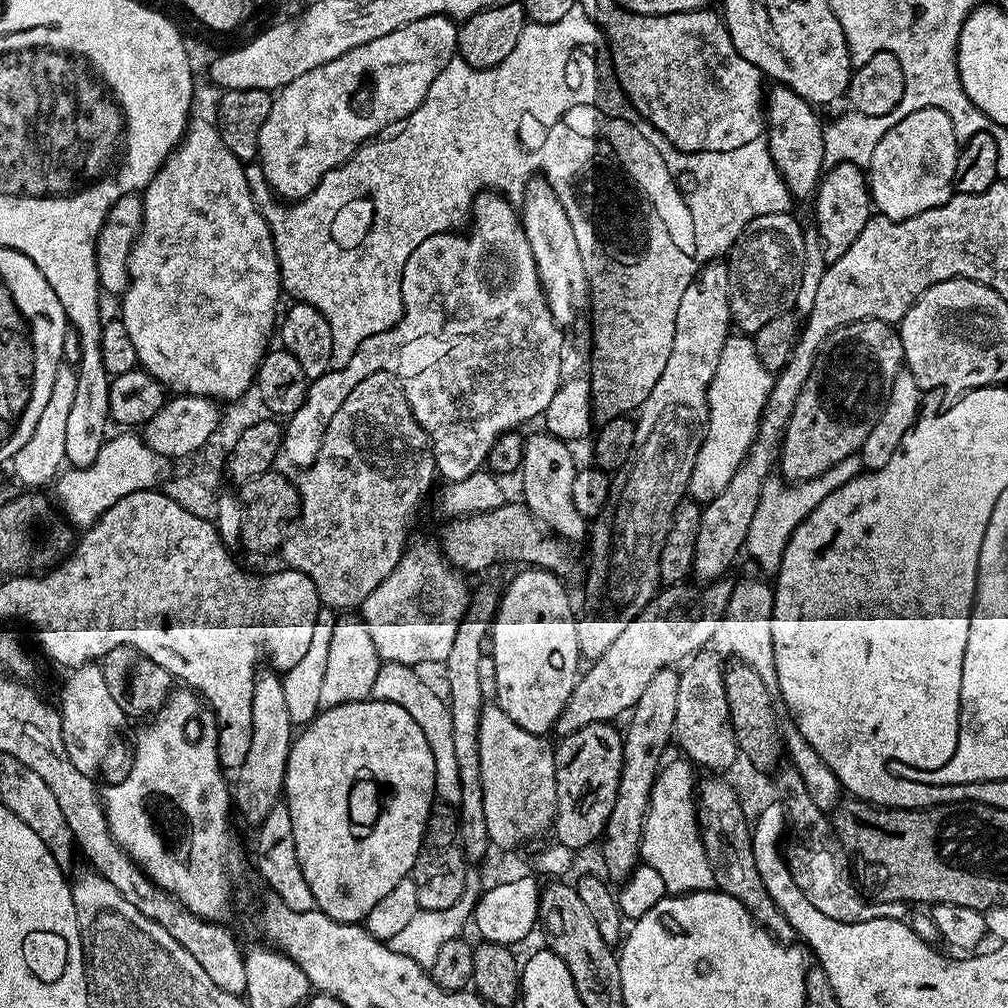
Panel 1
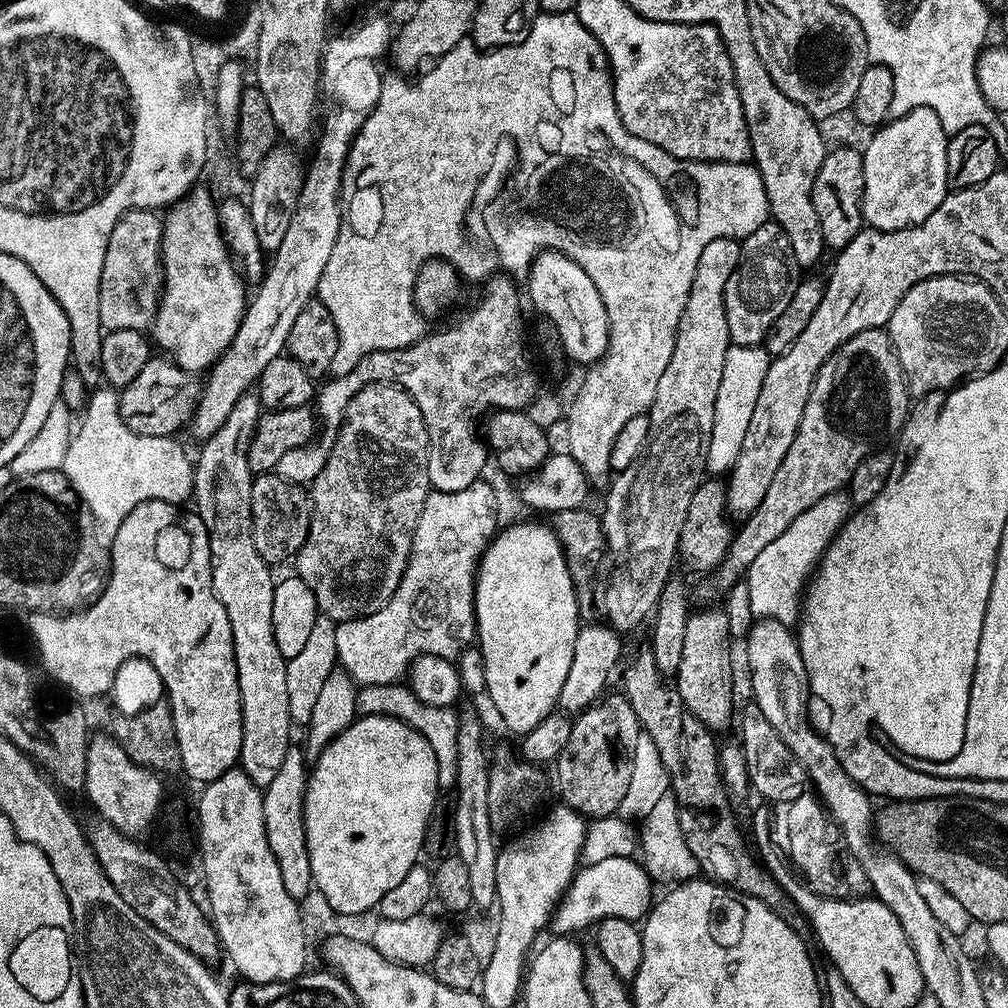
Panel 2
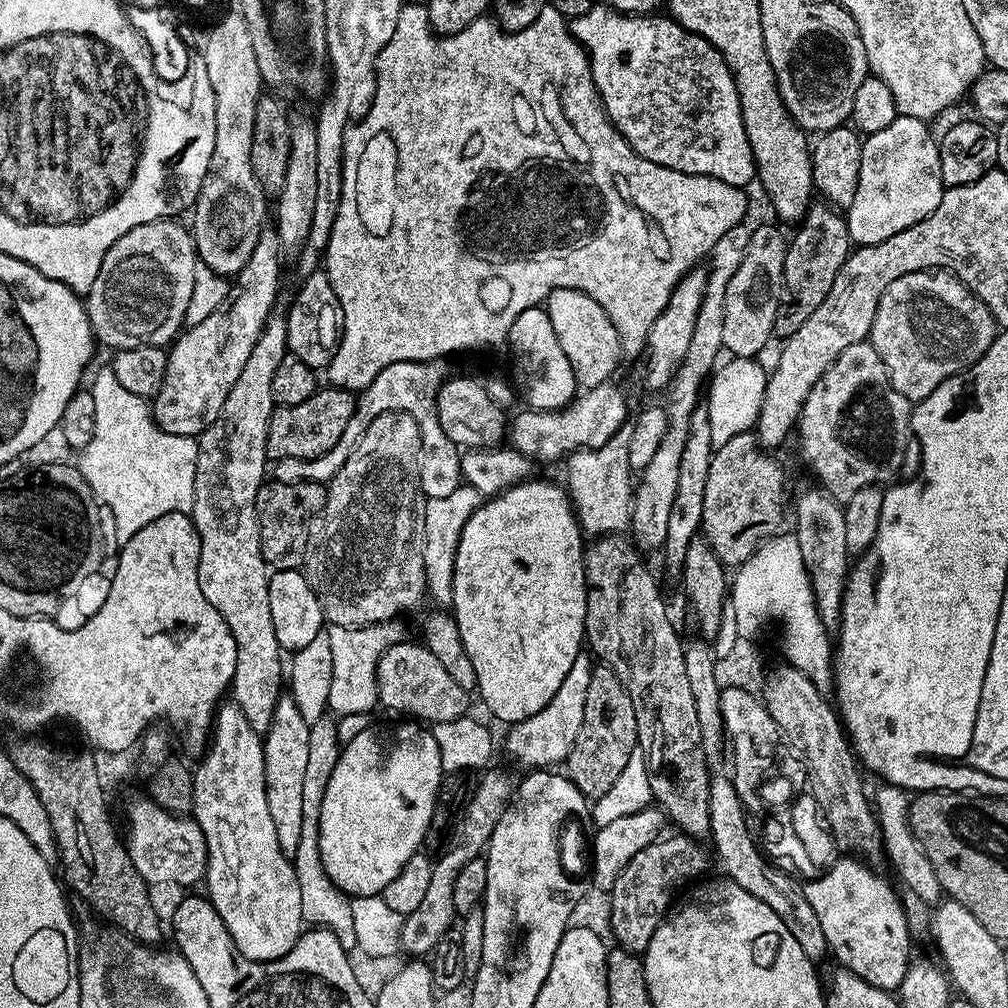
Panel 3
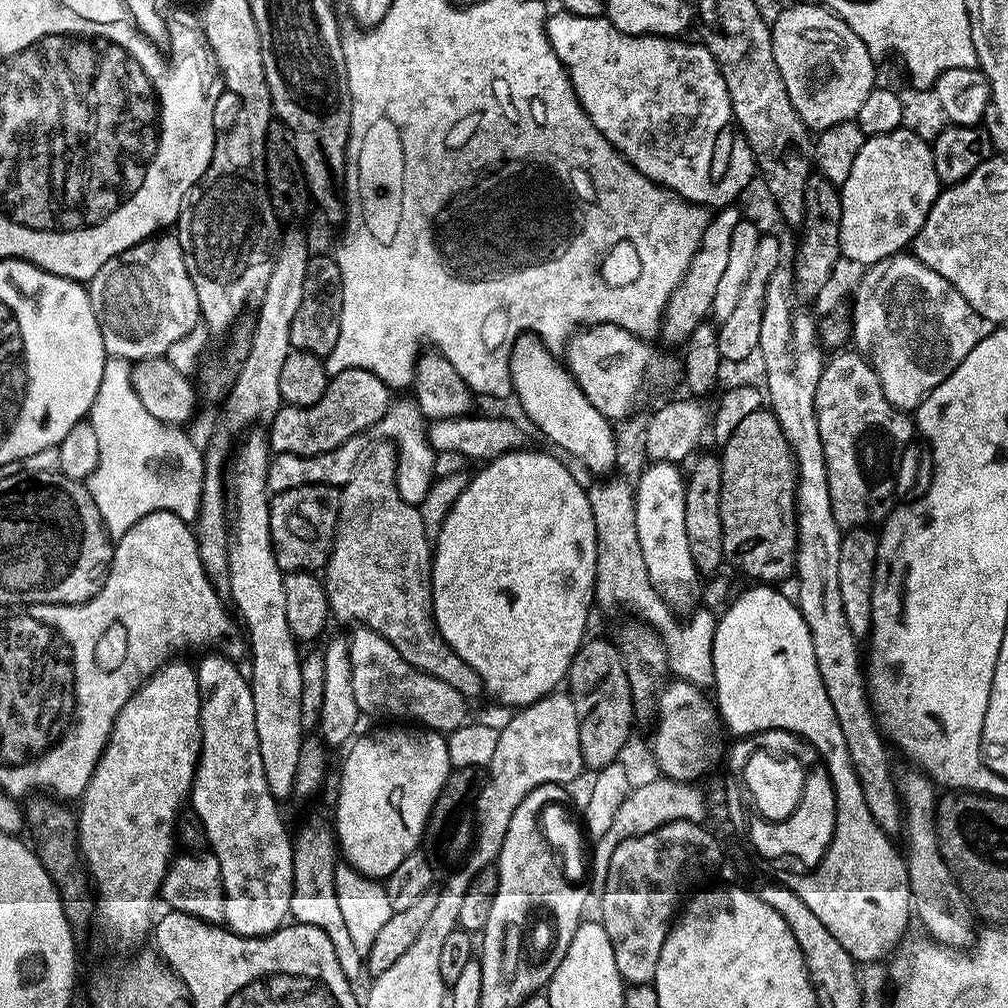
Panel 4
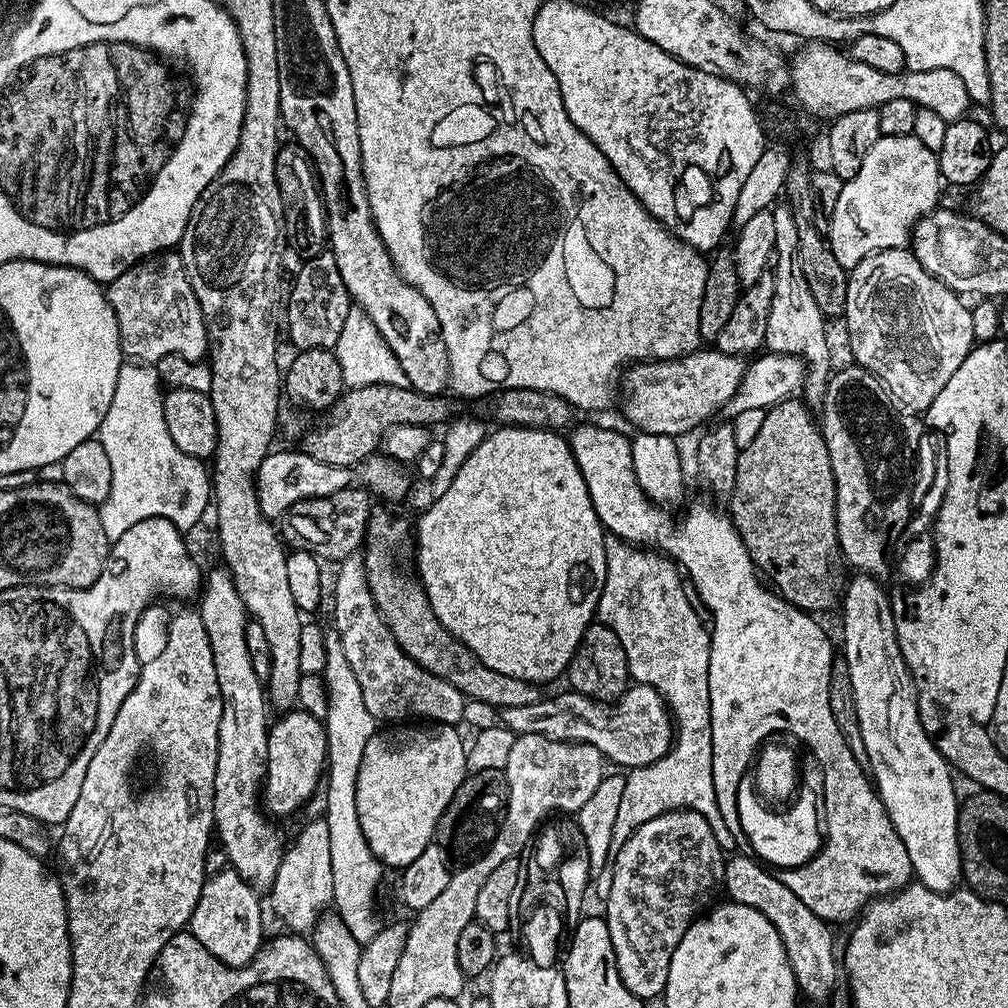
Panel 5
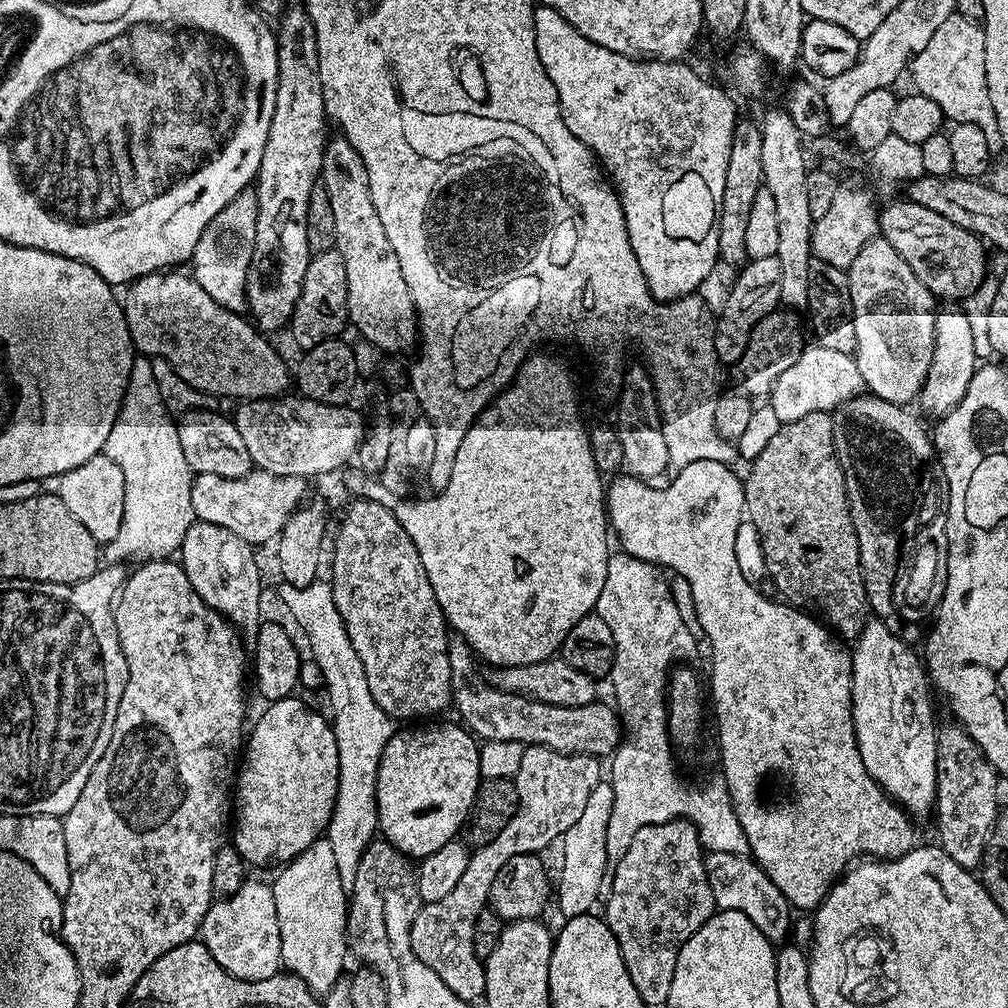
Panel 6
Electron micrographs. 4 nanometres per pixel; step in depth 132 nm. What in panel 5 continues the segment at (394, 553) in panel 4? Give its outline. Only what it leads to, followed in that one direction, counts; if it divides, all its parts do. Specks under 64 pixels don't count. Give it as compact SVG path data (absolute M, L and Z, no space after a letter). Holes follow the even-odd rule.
M380 514L373 515L370 521L370 540L373 540L373 544L366 563L366 575L368 585L372 587L372 597L376 599L376 607L404 653L414 658L414 662L418 662L426 671L448 680L450 686L457 688L469 701L477 700L497 710L540 703L542 695L537 685L490 670L486 662L477 658L461 640L456 640L454 634L444 629L442 622L438 622L423 584L415 579L407 580L400 573L399 566L392 561L392 544L384 540L388 536L387 524L387 518Z

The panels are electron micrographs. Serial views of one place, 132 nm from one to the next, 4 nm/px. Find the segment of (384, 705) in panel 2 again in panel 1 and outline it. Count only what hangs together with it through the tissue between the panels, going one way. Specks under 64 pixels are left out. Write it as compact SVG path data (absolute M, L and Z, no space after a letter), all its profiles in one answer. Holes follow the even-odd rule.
M381 663L378 675L374 678L374 690L371 699L394 702L401 706L418 723L426 735L434 757L435 797L445 804L459 805L461 800L461 782L458 775L458 762L455 761L453 718L447 701L428 686L427 682L417 673L413 665L402 663Z

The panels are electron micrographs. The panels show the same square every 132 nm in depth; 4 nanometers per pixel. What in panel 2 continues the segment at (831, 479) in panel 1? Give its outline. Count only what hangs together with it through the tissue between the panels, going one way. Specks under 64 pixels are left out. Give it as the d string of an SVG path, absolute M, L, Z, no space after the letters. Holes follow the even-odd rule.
M847 491L826 494L810 510L798 514L754 562L750 562L746 585L748 584L748 608L753 617L761 620L777 620L779 624L792 626L800 619L802 597L810 577L817 571L824 559L824 552L850 515L850 499Z

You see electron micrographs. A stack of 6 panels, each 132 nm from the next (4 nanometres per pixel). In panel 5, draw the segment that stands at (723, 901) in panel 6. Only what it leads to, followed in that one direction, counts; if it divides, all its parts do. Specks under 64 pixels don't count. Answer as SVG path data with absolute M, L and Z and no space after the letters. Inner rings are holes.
M736 854L725 863L723 887L733 901L757 908L772 925L784 943L792 973L796 976L799 991L812 1000L828 1000L832 996L832 987L836 984L836 944L832 941L829 921L818 918L794 890L790 890L780 881L779 875L771 876L769 869L760 860L751 855Z

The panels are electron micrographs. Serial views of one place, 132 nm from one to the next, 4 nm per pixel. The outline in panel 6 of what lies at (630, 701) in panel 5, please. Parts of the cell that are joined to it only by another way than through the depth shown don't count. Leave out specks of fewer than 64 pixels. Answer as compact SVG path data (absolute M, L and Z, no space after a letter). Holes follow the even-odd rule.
M465 640L448 641L452 704L461 716L463 727L481 741L514 742L523 746L539 746L567 756L611 757L622 743L622 717L611 703L597 702L586 706L550 706L518 694L506 694L488 684L476 669L477 657Z

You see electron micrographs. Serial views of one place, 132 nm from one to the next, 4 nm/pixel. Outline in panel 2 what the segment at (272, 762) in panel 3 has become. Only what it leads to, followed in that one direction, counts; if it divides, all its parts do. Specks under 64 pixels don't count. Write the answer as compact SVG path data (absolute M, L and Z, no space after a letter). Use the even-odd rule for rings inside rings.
M292 746L282 758L282 766L278 766L278 774L274 774L270 786L262 789L262 818L266 822L266 842L270 842L274 862L278 862L278 870L282 870L282 883L286 885L286 891L298 902L314 886L304 825L304 791L308 785L308 774L305 753L299 747Z

